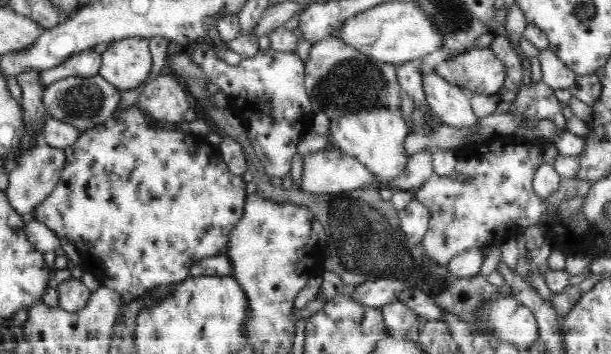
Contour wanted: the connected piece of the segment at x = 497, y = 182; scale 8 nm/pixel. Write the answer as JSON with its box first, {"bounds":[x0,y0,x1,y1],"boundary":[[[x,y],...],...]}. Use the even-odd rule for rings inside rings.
{"bounds":[414,136,549,266],"boundary":[[[491,136],[480,144],[456,149],[456,175],[467,174],[468,182],[433,173],[421,188],[414,190],[414,198],[430,214],[429,228],[422,238],[422,248],[429,260],[446,266],[451,258],[466,250],[515,240],[519,231],[537,225],[549,206],[547,197],[535,193],[532,185],[544,149],[540,137],[531,137],[527,143],[505,144],[505,136]]]}

